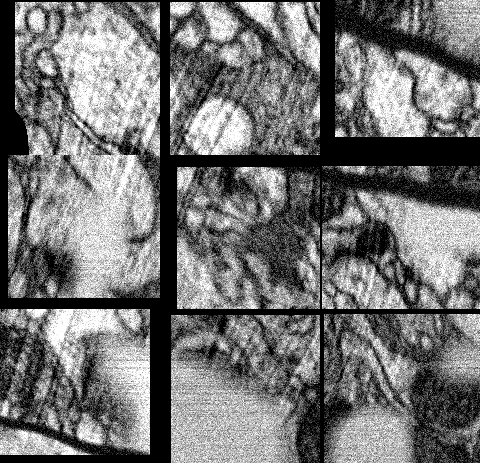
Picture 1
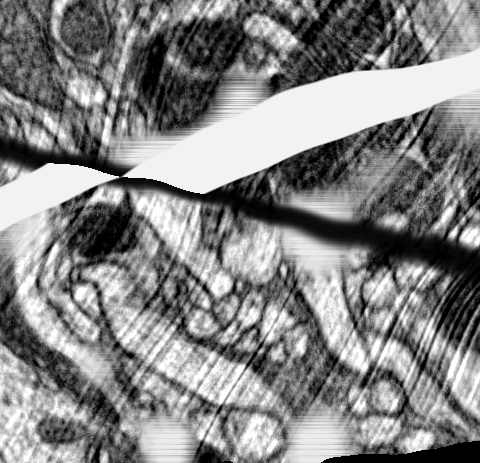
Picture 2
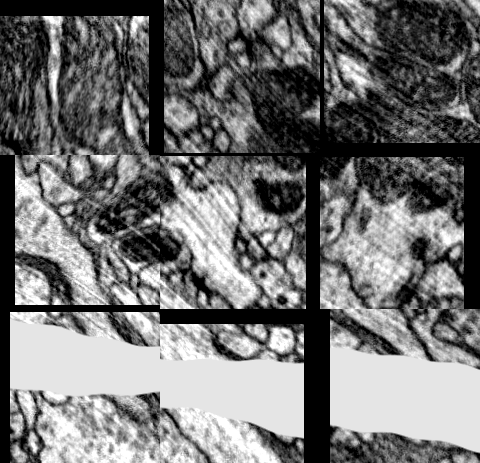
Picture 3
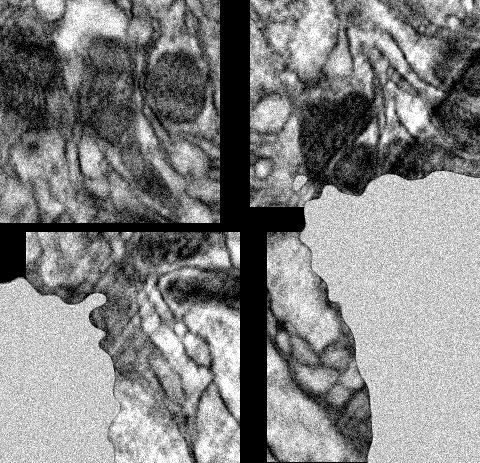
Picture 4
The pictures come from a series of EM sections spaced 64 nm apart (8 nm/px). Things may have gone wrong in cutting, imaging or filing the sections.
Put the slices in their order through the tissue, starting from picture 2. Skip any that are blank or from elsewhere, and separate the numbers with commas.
2, 3, 4, 1

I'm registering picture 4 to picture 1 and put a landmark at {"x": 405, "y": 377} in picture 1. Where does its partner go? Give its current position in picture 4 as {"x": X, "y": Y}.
{"x": 430, "y": 57}

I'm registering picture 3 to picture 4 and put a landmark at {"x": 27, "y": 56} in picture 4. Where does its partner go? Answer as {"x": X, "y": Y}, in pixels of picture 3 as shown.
{"x": 16, "y": 33}

